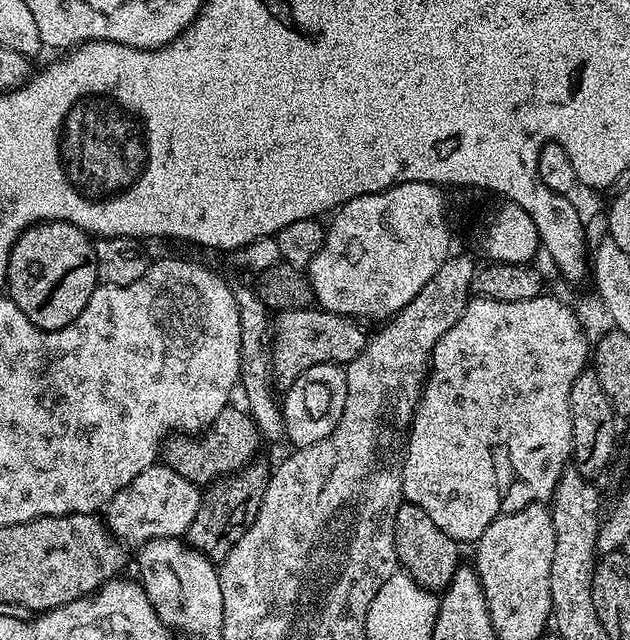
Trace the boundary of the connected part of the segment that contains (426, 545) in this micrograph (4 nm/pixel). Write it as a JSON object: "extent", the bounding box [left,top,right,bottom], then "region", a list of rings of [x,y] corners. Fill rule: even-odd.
{"extent":[394,503,461,594],"region":[[[402,503],[394,519],[394,547],[399,568],[418,583],[418,587],[430,593],[439,594],[454,577],[454,571],[461,562],[461,546],[442,527],[437,527],[434,519],[422,511],[422,507]]]}

